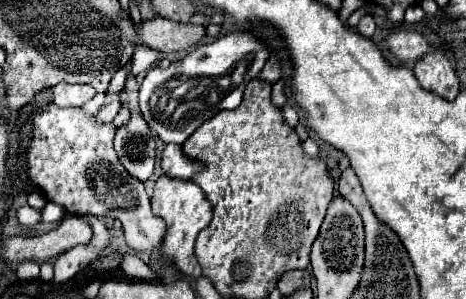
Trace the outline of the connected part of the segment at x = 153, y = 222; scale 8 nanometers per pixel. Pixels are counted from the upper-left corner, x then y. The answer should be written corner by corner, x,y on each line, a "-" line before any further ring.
49,105
41,111
35,113
33,119
33,139
29,145
27,153
27,167
29,167
29,177
33,183
45,193
45,197
65,209
65,213
93,213
95,217
111,217
119,219
123,223
125,231
125,241
131,249
135,251
155,251
163,243
163,235
167,233
165,221
153,215
151,205
149,205
149,195
145,193
145,187
139,179
131,177
125,167
121,167
117,153
113,149
113,135
117,127
113,123
105,125
95,125
93,117
83,115
81,109
77,107
55,107

